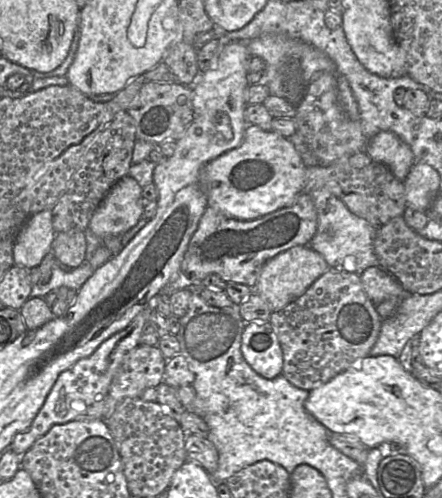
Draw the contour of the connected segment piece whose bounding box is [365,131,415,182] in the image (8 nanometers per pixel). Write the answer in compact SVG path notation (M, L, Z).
M381 131L371 137L365 153L376 162L386 165L400 181L405 181L415 164L410 146L390 131Z

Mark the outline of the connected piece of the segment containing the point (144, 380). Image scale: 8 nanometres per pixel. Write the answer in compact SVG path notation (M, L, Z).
M140 343L129 351L110 384L110 395L118 402L138 398L146 388L164 382L167 359L158 345Z

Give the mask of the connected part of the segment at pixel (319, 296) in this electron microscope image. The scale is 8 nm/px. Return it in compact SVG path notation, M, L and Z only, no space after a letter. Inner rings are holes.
M330 268L320 276L308 289L295 301L288 304L282 310L272 312L269 320L273 326L273 329L279 339L282 351L283 351L283 369L282 375L294 386L311 391L318 388L332 378L334 378L339 373L348 369L353 364L357 363L362 358L369 355L372 347L376 343L382 324L382 318L378 314L375 304L368 298L363 285L361 283L360 275L356 273L346 272L344 270L337 270Z

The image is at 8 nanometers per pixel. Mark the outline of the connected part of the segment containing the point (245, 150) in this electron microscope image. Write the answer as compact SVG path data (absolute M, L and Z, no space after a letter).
M248 124L241 144L203 166L199 185L212 206L238 220L255 220L292 206L306 185L306 165L294 144L274 131Z

